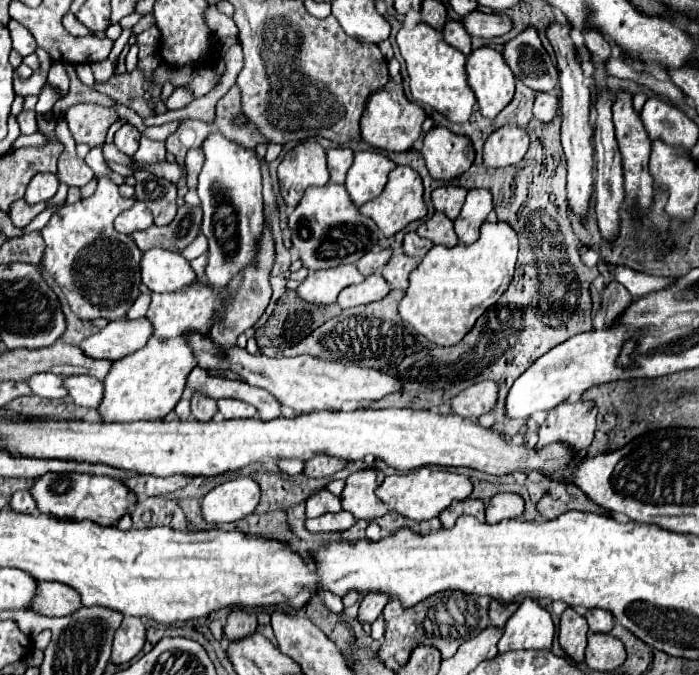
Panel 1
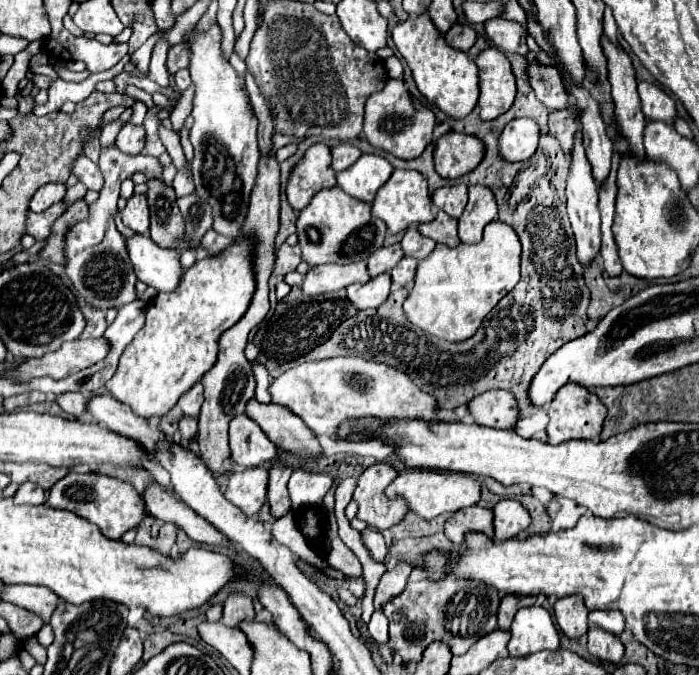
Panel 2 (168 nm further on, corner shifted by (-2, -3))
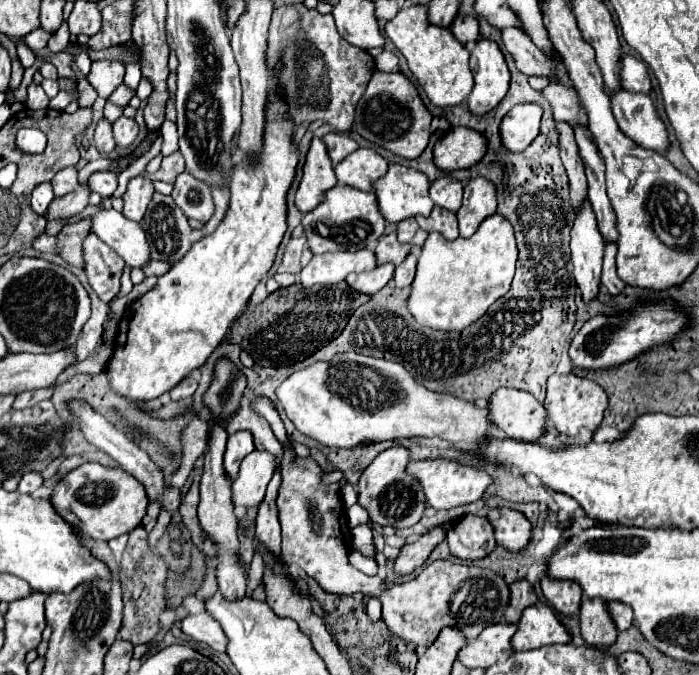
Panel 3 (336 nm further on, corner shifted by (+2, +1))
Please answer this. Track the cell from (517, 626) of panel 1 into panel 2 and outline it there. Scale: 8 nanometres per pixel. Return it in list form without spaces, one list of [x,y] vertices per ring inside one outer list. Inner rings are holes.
[[[543,606],[521,608],[511,626],[511,656],[527,656],[539,650],[557,650],[559,632],[551,620],[551,614]]]

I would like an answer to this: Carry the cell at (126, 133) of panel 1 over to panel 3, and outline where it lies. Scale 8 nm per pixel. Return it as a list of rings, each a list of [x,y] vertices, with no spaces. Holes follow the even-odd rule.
[[[121,116],[115,124],[113,124],[113,136],[119,148],[129,148],[139,134],[139,124],[133,118],[125,118]]]

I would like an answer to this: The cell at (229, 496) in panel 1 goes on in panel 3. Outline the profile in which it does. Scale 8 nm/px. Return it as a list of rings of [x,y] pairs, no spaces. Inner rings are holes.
[[[251,452],[247,458],[243,458],[237,478],[233,480],[231,492],[233,492],[233,504],[255,508],[265,496],[265,488],[271,482],[275,470],[275,456],[269,452]]]

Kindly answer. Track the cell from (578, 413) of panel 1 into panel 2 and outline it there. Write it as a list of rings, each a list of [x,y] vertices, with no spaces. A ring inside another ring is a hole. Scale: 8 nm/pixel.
[[[571,382],[557,390],[551,404],[547,404],[547,414],[549,414],[549,426],[547,426],[549,444],[561,444],[567,440],[591,440],[599,436],[603,420],[607,416],[607,408],[593,392]]]

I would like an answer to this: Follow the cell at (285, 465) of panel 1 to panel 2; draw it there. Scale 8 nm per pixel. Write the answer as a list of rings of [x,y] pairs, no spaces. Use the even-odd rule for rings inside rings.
[[[237,416],[229,424],[229,446],[231,458],[235,464],[243,468],[263,466],[265,462],[277,456],[275,444],[267,438],[267,434],[259,428],[259,424],[251,422],[249,416]]]

